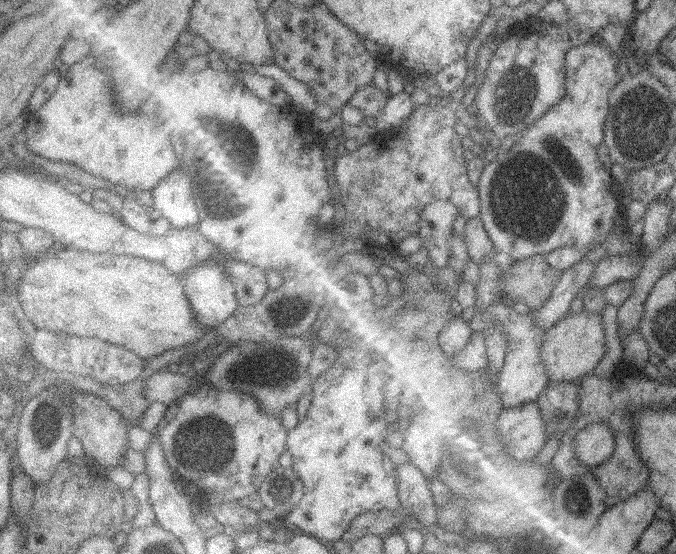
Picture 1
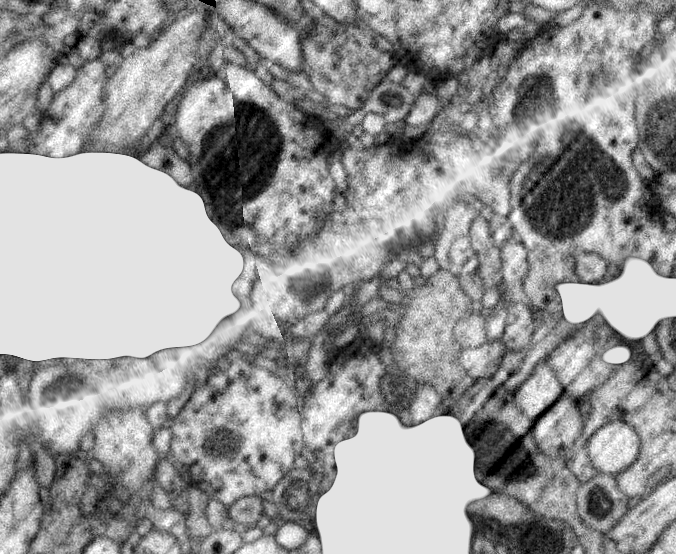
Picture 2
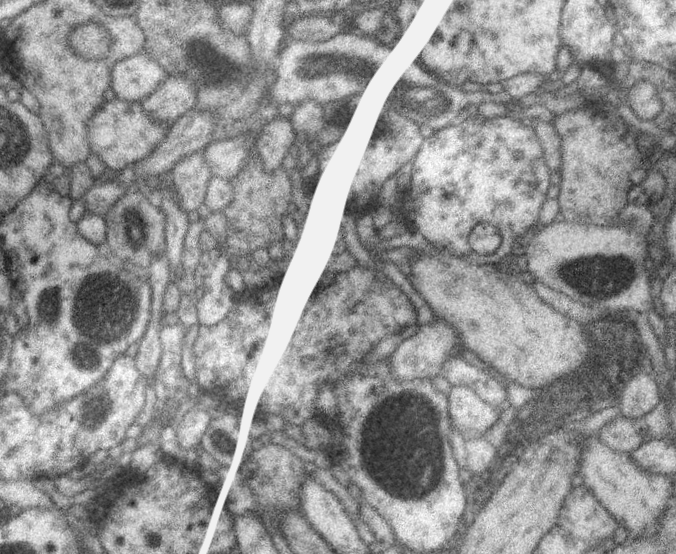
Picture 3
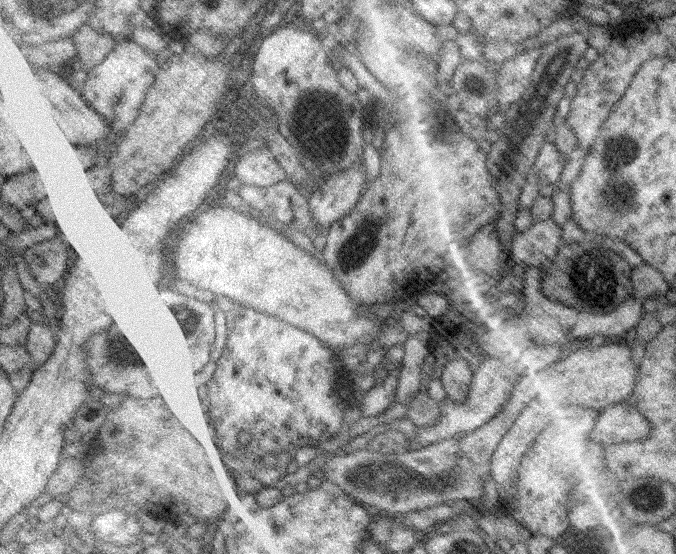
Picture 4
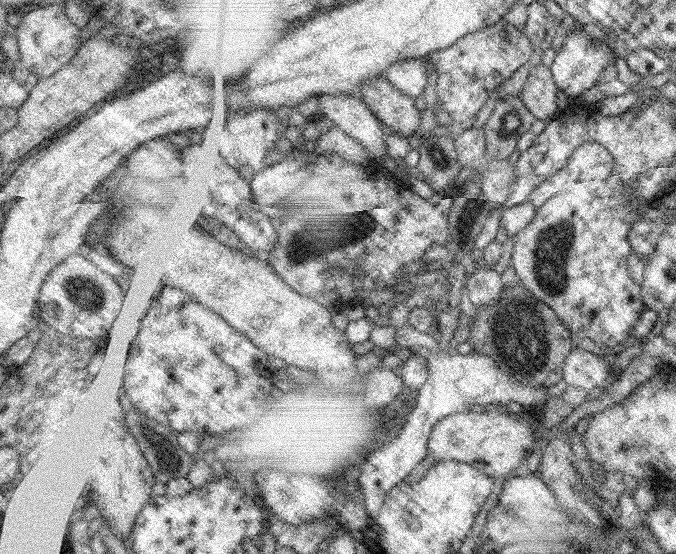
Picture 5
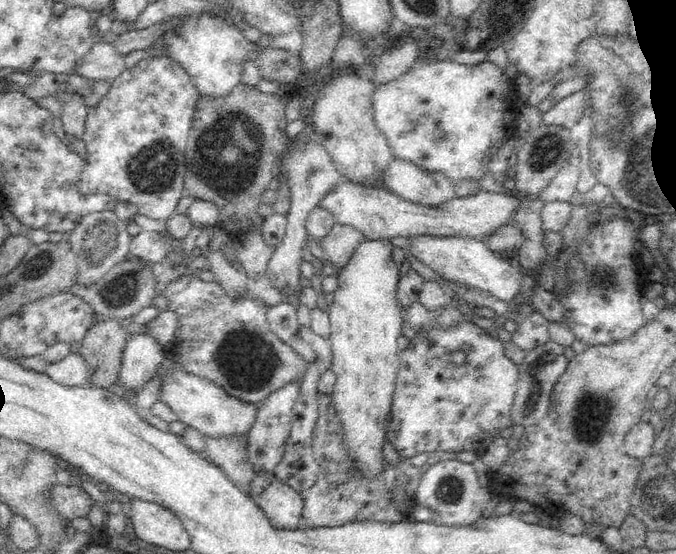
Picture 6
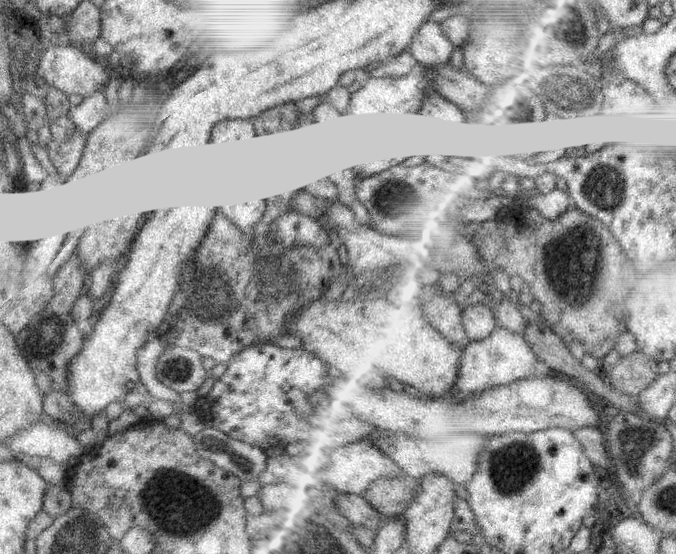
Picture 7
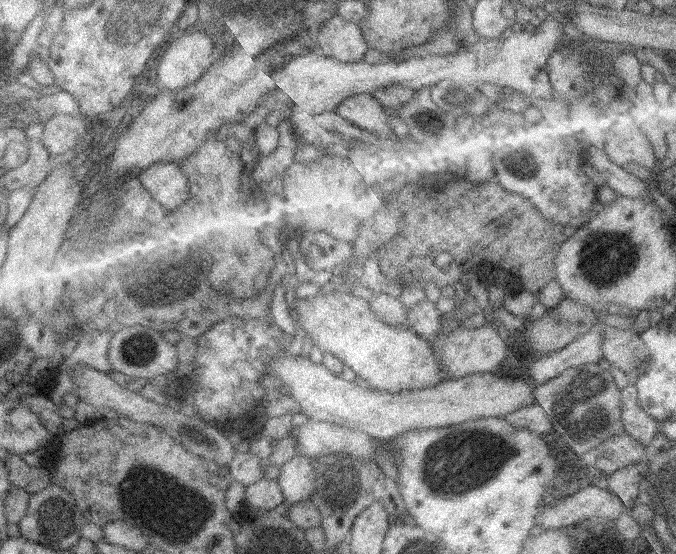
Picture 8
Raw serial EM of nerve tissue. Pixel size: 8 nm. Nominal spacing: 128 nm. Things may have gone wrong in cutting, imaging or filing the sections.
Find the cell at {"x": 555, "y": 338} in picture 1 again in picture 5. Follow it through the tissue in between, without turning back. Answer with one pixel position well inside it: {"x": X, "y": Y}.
{"x": 495, "y": 443}

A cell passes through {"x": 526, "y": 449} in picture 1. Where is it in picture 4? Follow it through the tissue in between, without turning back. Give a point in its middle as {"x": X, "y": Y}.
{"x": 621, "y": 425}

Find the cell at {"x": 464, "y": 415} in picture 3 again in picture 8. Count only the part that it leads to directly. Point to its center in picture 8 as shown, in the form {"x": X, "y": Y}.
{"x": 170, "y": 184}

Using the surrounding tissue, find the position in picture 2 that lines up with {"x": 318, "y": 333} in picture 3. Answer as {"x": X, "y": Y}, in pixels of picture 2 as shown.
{"x": 345, "y": 235}

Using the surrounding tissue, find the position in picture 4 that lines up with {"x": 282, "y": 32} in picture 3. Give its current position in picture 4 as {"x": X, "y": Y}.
{"x": 494, "y": 506}

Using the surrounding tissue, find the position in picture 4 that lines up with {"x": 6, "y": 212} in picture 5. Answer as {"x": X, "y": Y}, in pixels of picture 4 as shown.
{"x": 54, "y": 295}

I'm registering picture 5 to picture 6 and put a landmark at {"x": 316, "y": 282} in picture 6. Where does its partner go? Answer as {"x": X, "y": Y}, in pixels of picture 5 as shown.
{"x": 366, "y": 322}

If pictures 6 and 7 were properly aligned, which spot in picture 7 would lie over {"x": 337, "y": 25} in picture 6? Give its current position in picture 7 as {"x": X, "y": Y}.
{"x": 659, "y": 432}

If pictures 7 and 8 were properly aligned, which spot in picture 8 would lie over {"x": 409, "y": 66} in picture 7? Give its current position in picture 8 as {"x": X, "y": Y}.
{"x": 322, "y": 54}

